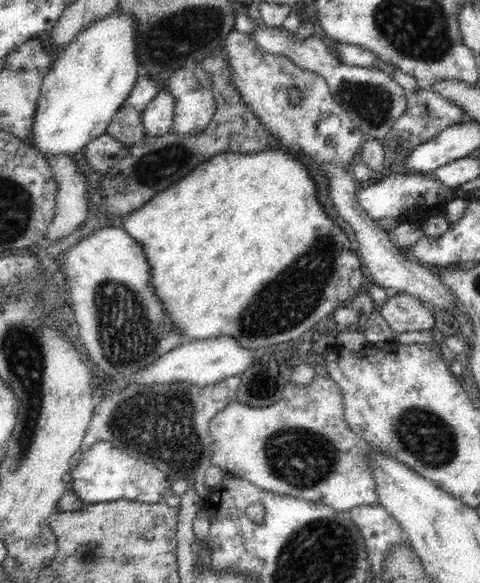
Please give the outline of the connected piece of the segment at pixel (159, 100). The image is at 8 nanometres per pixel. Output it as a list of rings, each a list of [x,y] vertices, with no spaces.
[[[160,88],[160,91],[141,114],[144,137],[156,137],[172,132],[174,95],[172,95],[170,90],[162,90]]]

